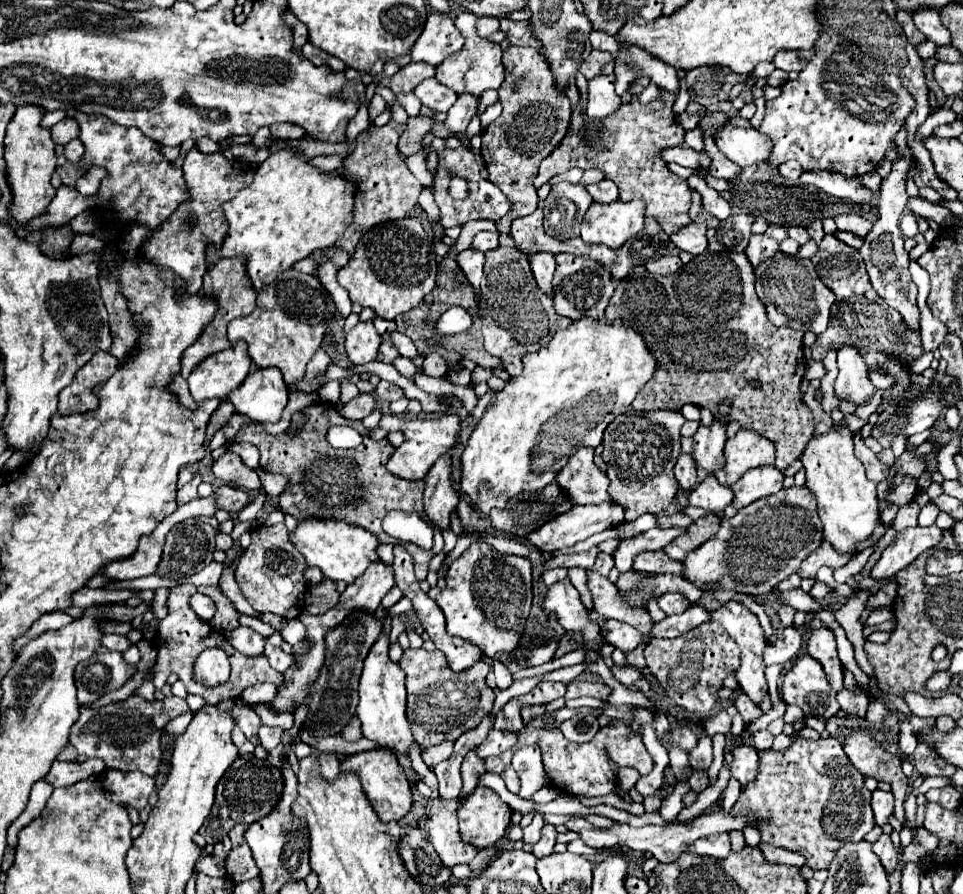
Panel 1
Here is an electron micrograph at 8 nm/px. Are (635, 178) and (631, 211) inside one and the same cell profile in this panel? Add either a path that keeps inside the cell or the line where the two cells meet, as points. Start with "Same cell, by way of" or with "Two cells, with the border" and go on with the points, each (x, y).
Two cells, with the border (619, 200), (626, 202), (632, 200), (644, 201), (644, 204), (646, 205), (644, 214), (645, 217)

